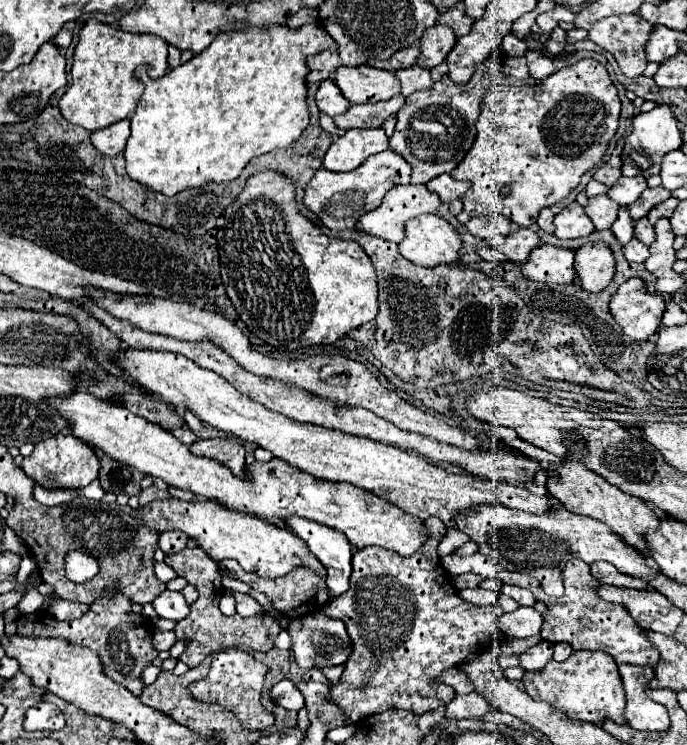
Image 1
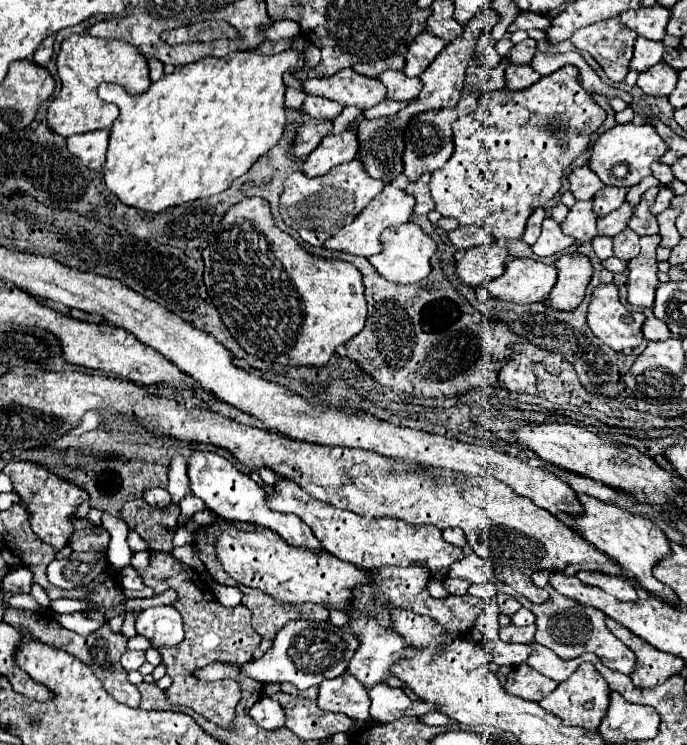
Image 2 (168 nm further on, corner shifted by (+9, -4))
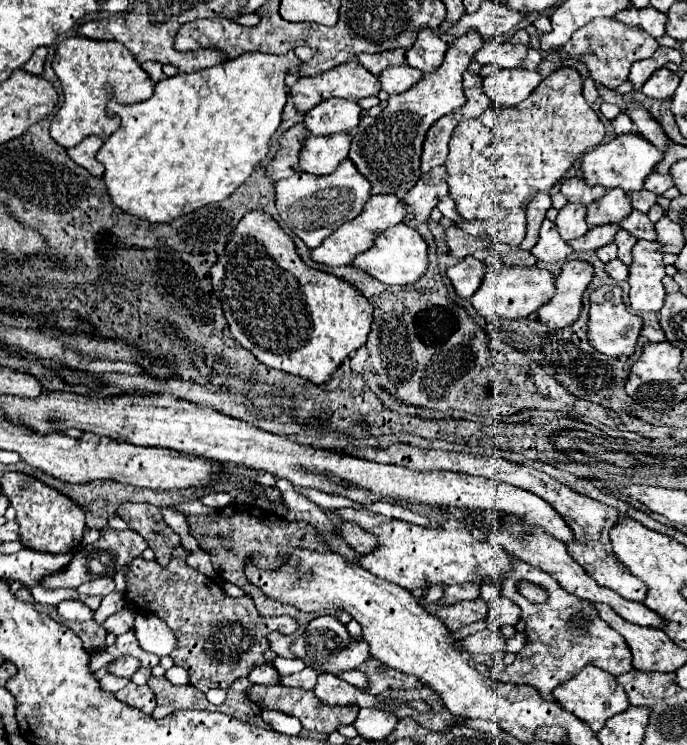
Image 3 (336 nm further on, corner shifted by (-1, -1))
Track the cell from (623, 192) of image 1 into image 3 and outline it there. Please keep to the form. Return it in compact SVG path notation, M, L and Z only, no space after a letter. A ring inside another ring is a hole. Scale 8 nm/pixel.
M622 188L606 190L606 194L592 202L586 212L586 220L590 228L604 226L604 224L620 224L624 218L628 218L632 212L632 206L628 204L628 194Z

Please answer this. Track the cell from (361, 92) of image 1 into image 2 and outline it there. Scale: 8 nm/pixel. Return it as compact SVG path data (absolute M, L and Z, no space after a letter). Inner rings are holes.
M342 69L332 77L306 79L304 91L358 109L370 109L386 99L386 87L380 79L358 75L354 69Z

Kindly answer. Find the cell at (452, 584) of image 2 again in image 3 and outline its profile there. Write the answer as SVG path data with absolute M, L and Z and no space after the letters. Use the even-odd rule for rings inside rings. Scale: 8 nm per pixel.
M454 584L444 588L444 596L438 600L442 606L450 606L464 600L476 600L480 596L480 588L476 584Z

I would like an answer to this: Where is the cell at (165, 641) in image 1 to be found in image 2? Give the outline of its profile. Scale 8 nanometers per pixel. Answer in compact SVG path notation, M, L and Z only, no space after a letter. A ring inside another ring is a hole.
M128 651L122 655L122 667L126 667L126 671L134 671L144 663L146 663L146 651Z

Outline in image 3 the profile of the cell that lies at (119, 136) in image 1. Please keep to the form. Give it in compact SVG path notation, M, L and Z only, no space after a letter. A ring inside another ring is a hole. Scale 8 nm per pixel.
M88 136L88 138L82 140L78 146L70 148L70 150L68 150L68 156L70 156L70 160L74 160L78 166L86 168L92 176L100 178L102 172L104 172L104 166L96 160L96 152L100 150L100 146L102 146L102 140L100 140L100 138Z

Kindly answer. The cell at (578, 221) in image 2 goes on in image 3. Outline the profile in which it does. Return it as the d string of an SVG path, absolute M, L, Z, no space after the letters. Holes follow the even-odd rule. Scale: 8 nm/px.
M566 204L556 218L556 228L560 232L560 238L564 242L570 242L574 238L580 238L588 232L588 224L584 220L586 216L586 208L580 204Z

